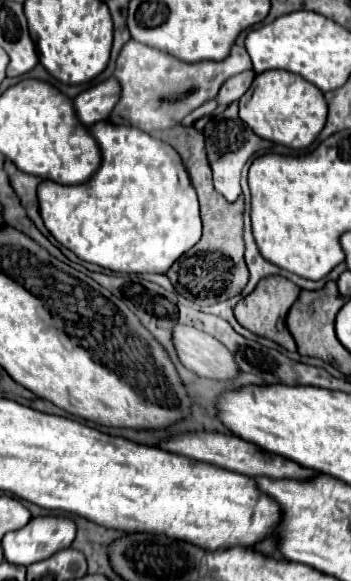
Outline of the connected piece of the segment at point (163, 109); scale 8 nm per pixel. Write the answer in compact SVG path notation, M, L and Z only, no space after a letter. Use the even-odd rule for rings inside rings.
M129 40L117 58L115 78L121 82L121 98L115 110L111 112L109 120L115 124L129 124L143 132L171 128L205 102L205 90L207 90L207 100L215 98L221 84L227 78L245 70L251 70L251 60L245 48L241 46L233 46L231 54L221 62L209 60L209 62L187 64L177 60L175 56L163 54L161 50ZM123 84L127 84L125 92L123 92ZM123 106L125 106L125 118L123 118Z

